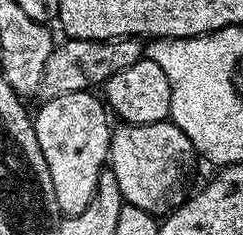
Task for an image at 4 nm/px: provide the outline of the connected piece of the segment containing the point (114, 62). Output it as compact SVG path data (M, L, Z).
M121 37L117 41L75 41L62 40L51 51L51 59L45 64L45 78L41 80L39 90L42 98L58 97L59 95L71 95L93 91L104 86L119 71L127 71L136 61L142 60L143 45L138 38Z

